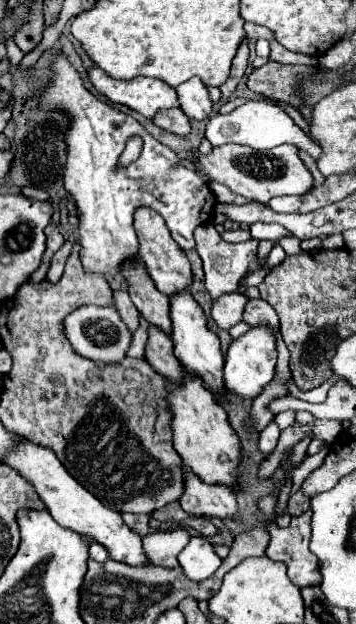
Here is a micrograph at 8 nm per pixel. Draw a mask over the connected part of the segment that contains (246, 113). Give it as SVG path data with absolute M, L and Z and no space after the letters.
M249 100L229 114L215 114L211 118L211 124L207 124L205 136L213 148L234 142L234 144L248 145L263 152L271 150L275 146L281 146L281 144L293 144L313 158L317 158L321 154L321 148L289 118L289 114L283 108L279 108L277 104L265 102L265 100Z

